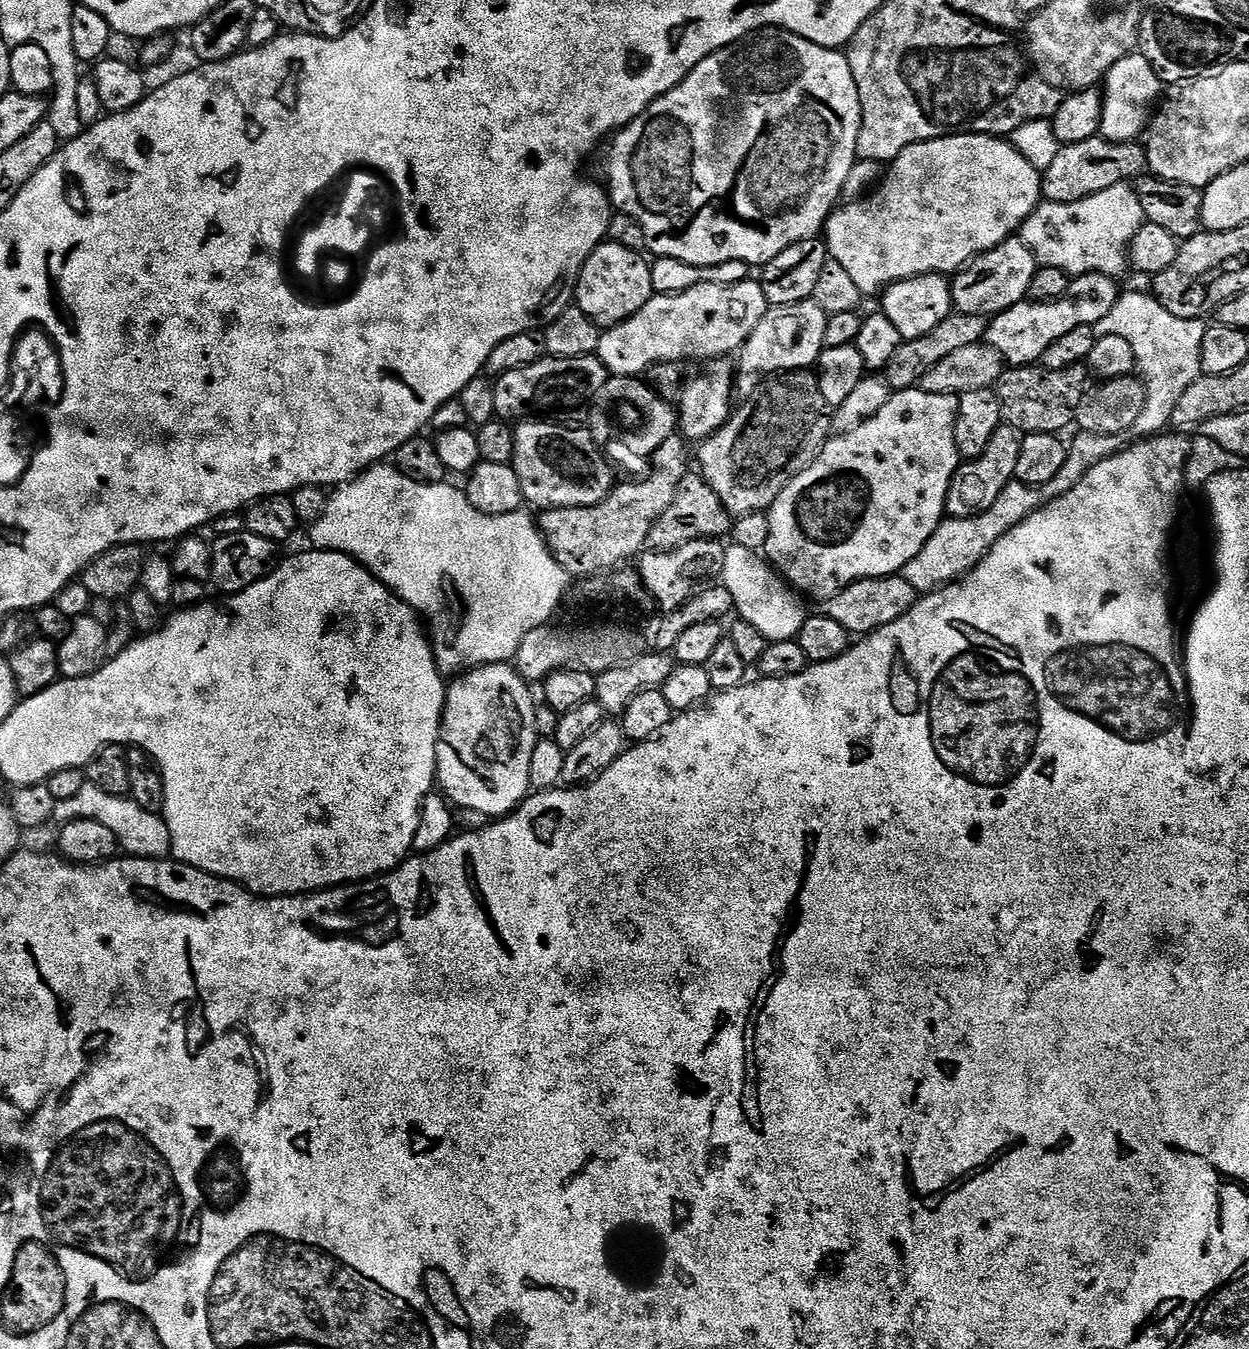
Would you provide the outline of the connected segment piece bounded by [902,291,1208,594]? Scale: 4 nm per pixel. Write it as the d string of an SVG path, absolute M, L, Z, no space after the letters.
M1128 291L1121 293L1110 313L1102 318L1101 322L1094 324L1093 328L1096 338L1116 334L1126 338L1134 348L1139 375L1147 386L1147 398L1146 406L1142 408L1132 431L1119 432L1116 435L1077 431L1078 434L1073 438L1072 444L1070 440L1066 466L1062 466L1062 470L1058 470L1058 474L1054 474L1050 482L1033 486L1014 479L1008 483L1006 490L1002 490L1002 494L998 494L998 502L994 502L990 510L978 512L975 516L944 519L938 530L934 530L926 546L918 550L918 554L914 554L910 562L906 562L902 573L904 580L910 582L910 586L914 586L917 594L927 594L960 579L982 557L988 555L988 551L1000 538L1014 530L1014 526L1018 526L1027 516L1034 514L1051 500L1056 500L1062 494L1074 490L1074 486L1078 486L1078 482L1082 482L1082 478L1091 468L1098 466L1098 462L1112 457L1133 441L1163 433L1169 427L1174 408L1187 387L1192 386L1198 377L1203 375L1201 350L1207 327L1203 319L1178 318L1149 293L1148 295Z

